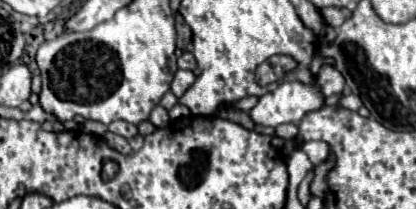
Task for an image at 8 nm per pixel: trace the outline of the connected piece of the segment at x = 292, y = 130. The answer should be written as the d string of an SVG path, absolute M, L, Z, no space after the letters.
M282 124L275 129L275 135L285 140L292 140L298 134L298 127L294 124Z

